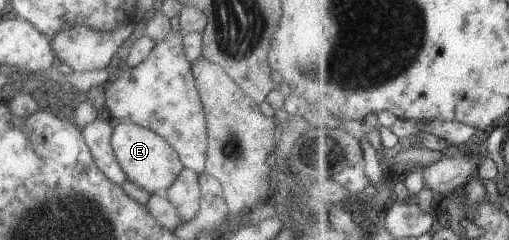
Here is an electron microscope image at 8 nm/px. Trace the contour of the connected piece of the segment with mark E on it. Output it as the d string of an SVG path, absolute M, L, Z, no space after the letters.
M119 122L112 128L110 145L125 178L149 194L160 194L179 176L184 167L177 153L158 134L138 124Z

